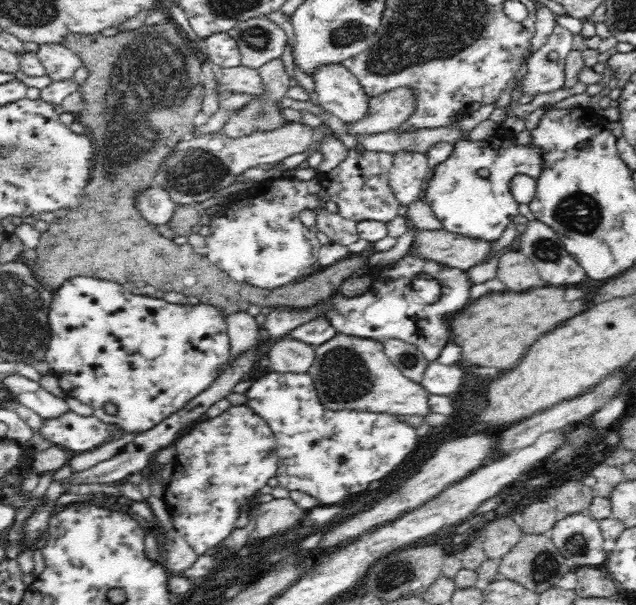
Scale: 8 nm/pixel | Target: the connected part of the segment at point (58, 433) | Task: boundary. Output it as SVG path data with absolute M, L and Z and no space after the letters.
M74 411L60 418L42 419L40 436L66 450L82 453L110 440L114 430L98 417L80 416Z

